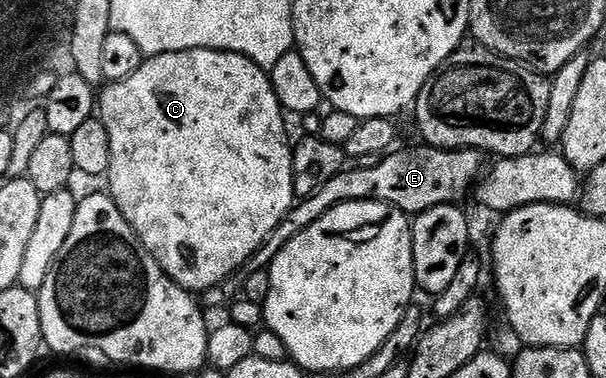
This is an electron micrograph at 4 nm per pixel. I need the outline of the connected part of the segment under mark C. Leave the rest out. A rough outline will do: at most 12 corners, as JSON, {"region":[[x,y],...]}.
{"region":[[228,50],[102,87],[106,189],[182,290],[297,201],[270,73]]}

